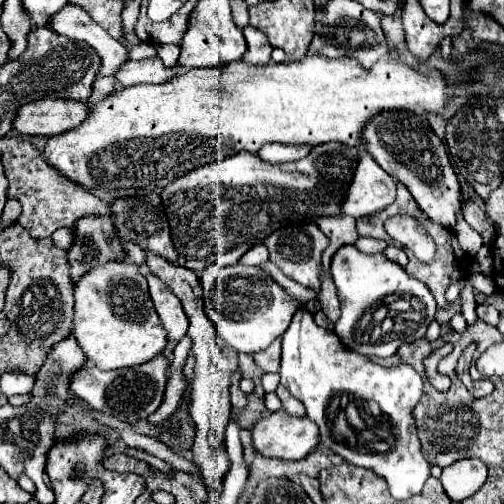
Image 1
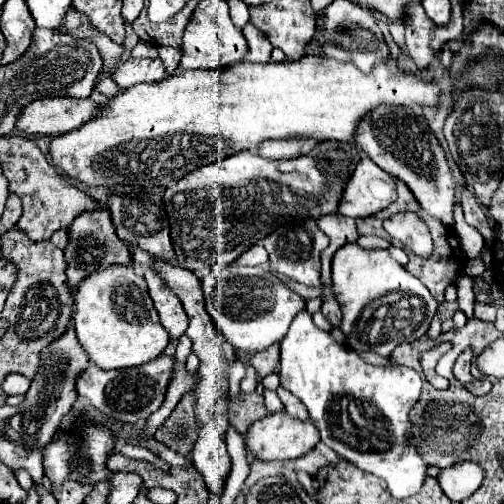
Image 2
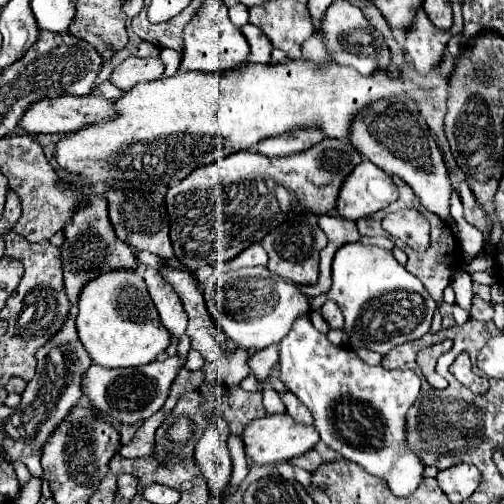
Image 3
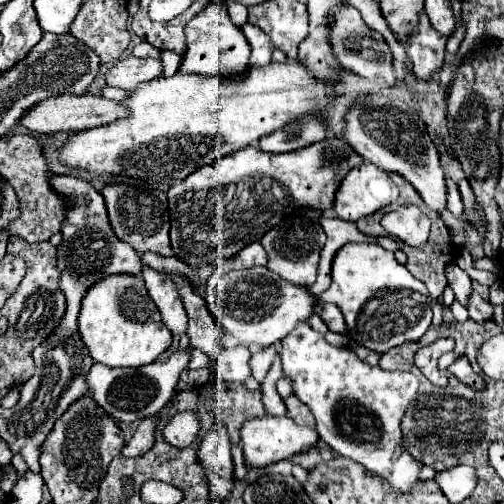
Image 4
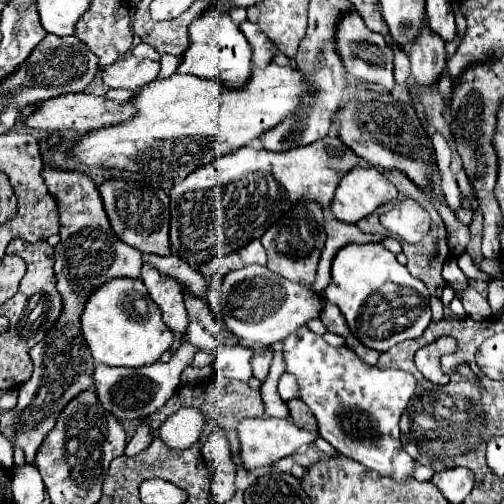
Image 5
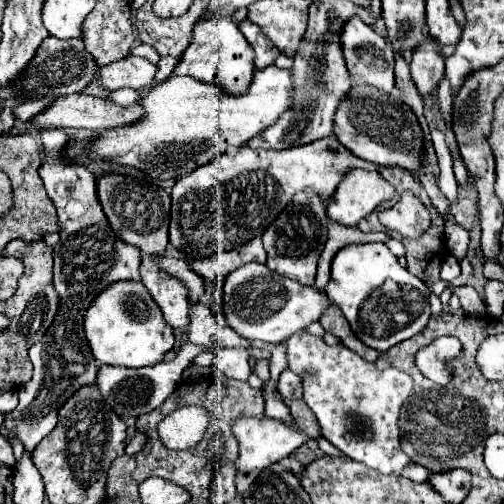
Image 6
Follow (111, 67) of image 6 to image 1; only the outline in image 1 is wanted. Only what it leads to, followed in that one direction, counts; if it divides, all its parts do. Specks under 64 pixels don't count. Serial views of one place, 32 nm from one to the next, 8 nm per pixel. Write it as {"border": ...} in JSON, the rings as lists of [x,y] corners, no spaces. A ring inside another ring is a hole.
{"border":[[[146,58],[146,60],[126,60],[116,72],[116,80],[120,86],[134,86],[134,84],[162,84],[170,78],[174,78],[178,72],[176,68],[166,68],[162,60],[156,58]]]}

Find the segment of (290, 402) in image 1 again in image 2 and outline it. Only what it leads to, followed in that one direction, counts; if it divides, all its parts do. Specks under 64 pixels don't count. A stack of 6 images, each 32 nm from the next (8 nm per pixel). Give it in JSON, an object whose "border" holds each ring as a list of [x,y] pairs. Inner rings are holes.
{"border":[[[278,388],[276,392],[278,392],[278,396],[280,396],[280,400],[282,400],[284,408],[286,408],[286,412],[292,418],[296,418],[296,420],[310,420],[308,410],[304,408],[304,404],[300,404],[300,400],[296,400],[296,396],[292,396],[292,392],[288,392],[284,388]]]}

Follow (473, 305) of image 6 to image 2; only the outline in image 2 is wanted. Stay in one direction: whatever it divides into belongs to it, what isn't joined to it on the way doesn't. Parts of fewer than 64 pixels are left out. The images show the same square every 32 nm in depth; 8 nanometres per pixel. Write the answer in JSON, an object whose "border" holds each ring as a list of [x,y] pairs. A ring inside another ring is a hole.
{"border":[[[476,302],[476,308],[474,308],[474,316],[484,320],[484,322],[494,322],[496,318],[496,308],[492,304],[484,304],[484,302]]]}

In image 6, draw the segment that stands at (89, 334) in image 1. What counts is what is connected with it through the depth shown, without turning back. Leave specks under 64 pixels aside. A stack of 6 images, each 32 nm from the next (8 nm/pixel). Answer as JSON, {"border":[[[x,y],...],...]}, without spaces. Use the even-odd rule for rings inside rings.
{"border":[[[116,282],[108,286],[104,292],[100,292],[86,312],[84,332],[86,332],[86,338],[90,342],[96,362],[108,364],[108,366],[126,366],[126,368],[152,366],[164,360],[164,354],[174,346],[174,330],[170,324],[166,324],[158,304],[152,300],[150,292],[146,290],[142,282]]]}

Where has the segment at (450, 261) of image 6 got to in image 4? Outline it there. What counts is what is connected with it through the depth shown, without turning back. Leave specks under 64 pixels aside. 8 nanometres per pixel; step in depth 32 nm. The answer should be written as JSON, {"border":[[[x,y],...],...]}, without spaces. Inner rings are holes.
{"border":[[[450,262],[450,264],[448,264],[446,276],[448,276],[448,286],[450,286],[450,288],[454,290],[454,294],[456,294],[456,300],[466,306],[468,296],[470,296],[470,292],[472,292],[472,280],[468,278],[468,274],[466,274],[464,270],[458,268],[456,262]]]}

